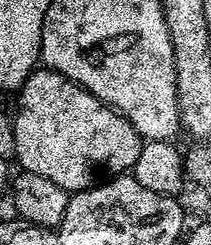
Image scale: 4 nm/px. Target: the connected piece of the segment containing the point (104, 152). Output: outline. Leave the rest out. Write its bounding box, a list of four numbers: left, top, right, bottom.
[16,68,143,192]

